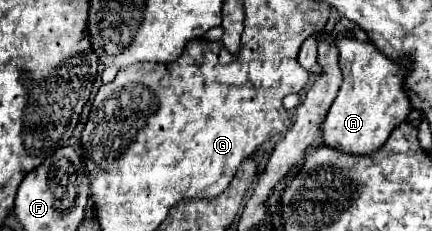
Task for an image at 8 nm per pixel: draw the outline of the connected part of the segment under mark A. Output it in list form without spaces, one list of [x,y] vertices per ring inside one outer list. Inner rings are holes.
[[[339,38],[337,50],[343,84],[321,126],[323,142],[337,150],[345,150],[347,154],[371,154],[411,112],[411,102],[405,90],[405,76],[411,62],[407,58],[397,62],[387,54],[381,54],[373,42],[357,38]]]

